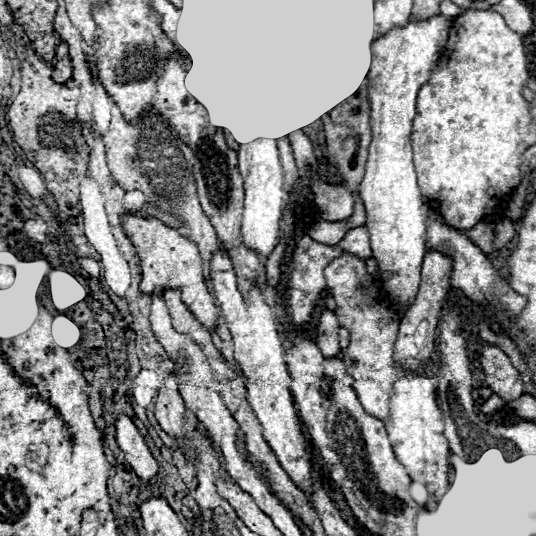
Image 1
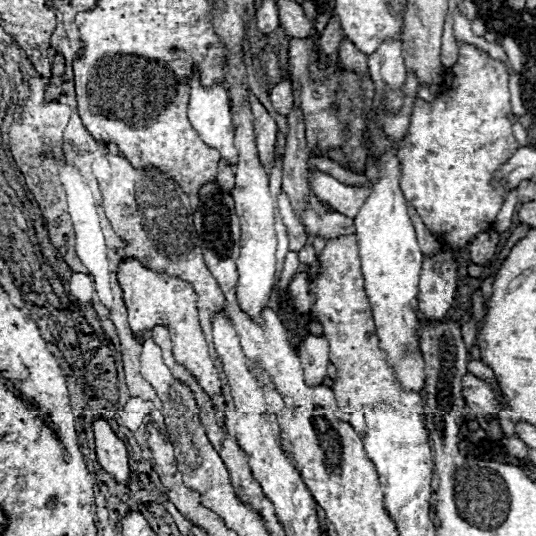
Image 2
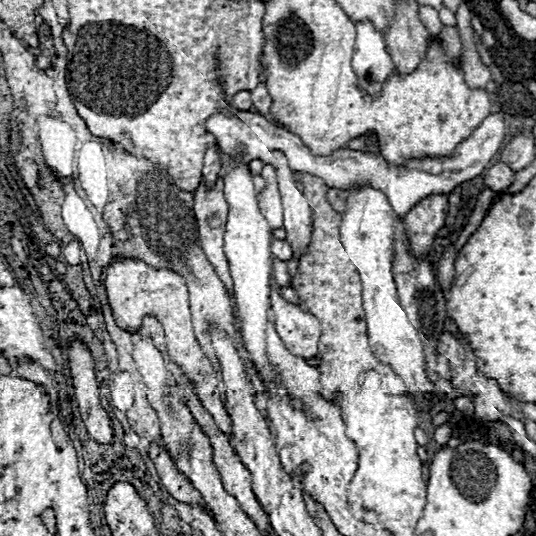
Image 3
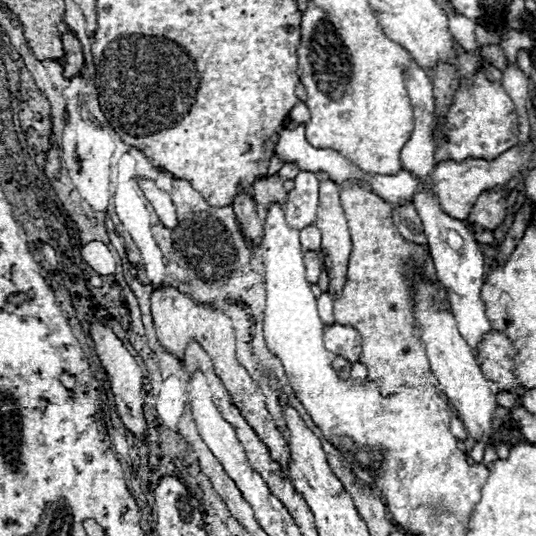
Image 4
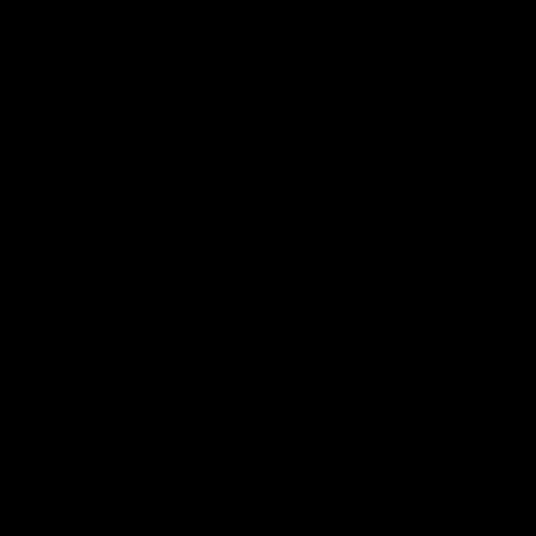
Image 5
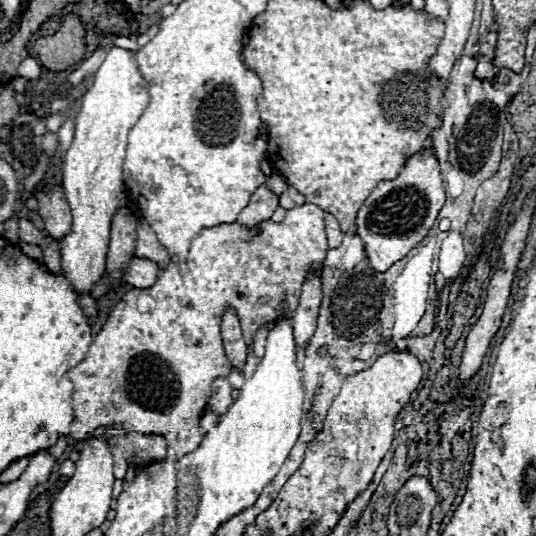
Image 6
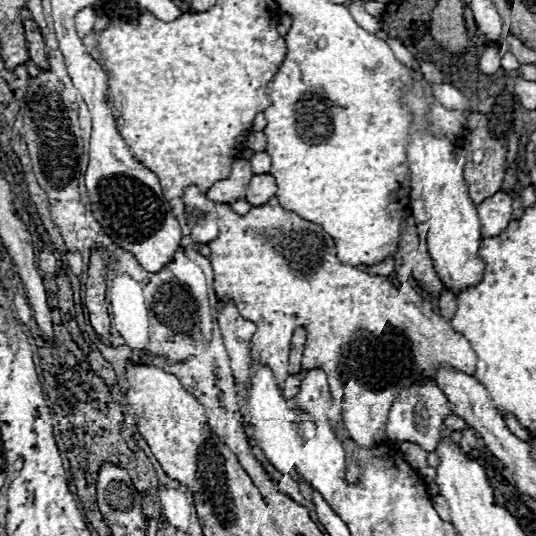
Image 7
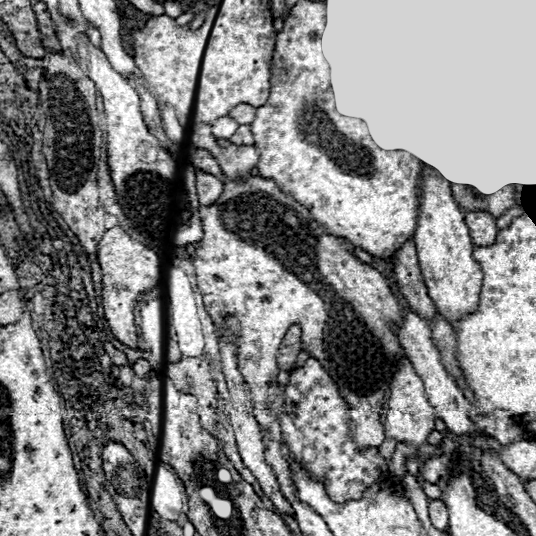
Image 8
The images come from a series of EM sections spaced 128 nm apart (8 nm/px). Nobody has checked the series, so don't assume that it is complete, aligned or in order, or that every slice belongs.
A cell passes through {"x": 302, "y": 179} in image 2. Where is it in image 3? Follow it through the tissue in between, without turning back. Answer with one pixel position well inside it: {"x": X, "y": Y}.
{"x": 298, "y": 214}

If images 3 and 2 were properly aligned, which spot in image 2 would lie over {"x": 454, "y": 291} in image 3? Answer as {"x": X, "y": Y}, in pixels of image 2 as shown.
{"x": 474, "y": 326}

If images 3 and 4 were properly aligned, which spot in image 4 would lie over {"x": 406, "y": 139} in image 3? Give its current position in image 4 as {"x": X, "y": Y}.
{"x": 452, "y": 149}

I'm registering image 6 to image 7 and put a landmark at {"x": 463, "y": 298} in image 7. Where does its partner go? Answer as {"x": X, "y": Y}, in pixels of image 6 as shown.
{"x": 76, "y": 325}

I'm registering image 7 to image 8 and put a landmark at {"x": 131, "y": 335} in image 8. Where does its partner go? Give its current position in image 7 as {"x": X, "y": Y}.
{"x": 113, "y": 341}

